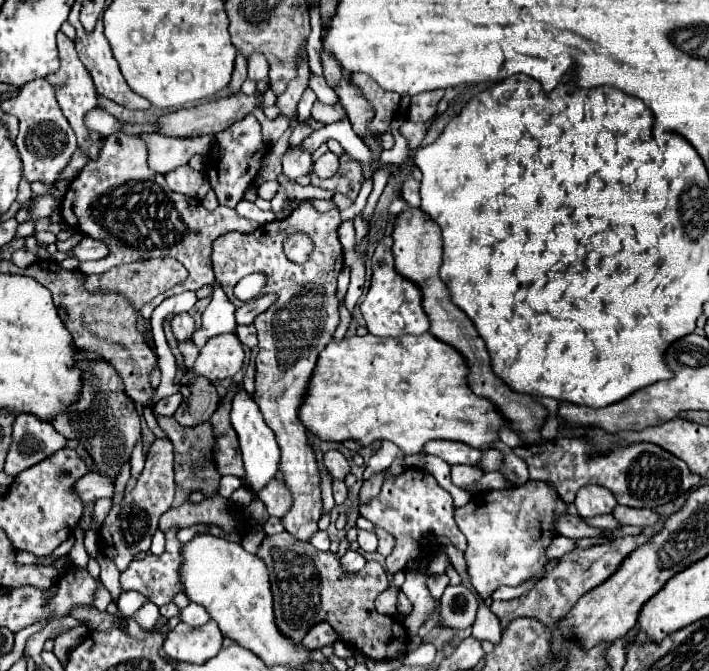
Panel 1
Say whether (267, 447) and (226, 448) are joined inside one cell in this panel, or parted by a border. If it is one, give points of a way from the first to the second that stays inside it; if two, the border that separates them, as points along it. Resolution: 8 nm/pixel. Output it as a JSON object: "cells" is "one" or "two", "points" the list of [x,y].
{"cells":"two","points":[[243,478],[242,453],[240,452],[237,432],[233,429],[230,420],[230,412],[232,411],[233,397],[244,390]]}

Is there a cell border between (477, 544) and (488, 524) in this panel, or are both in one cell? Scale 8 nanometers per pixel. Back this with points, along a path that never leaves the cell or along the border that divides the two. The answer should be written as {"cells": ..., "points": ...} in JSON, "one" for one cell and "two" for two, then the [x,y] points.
{"cells":"one","points":[[486,534]]}

